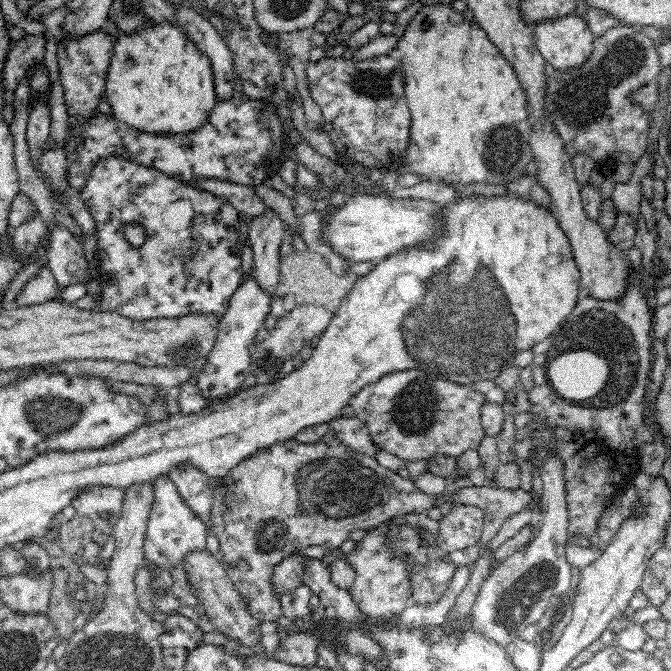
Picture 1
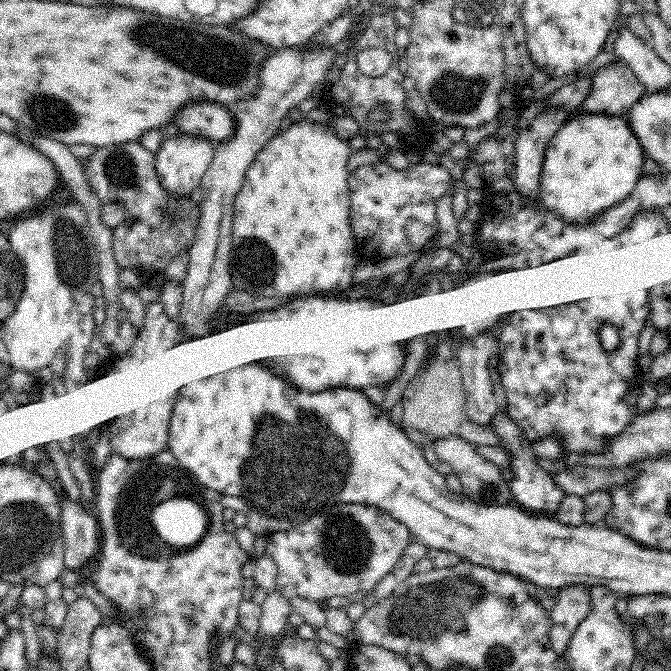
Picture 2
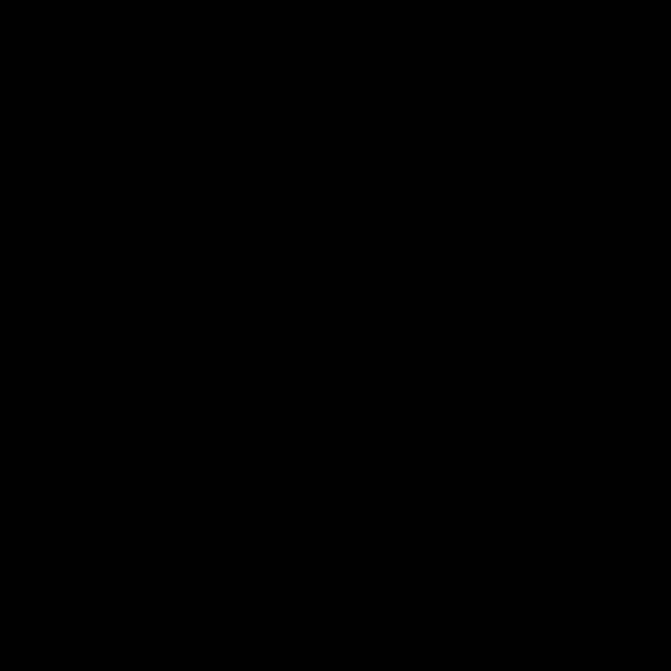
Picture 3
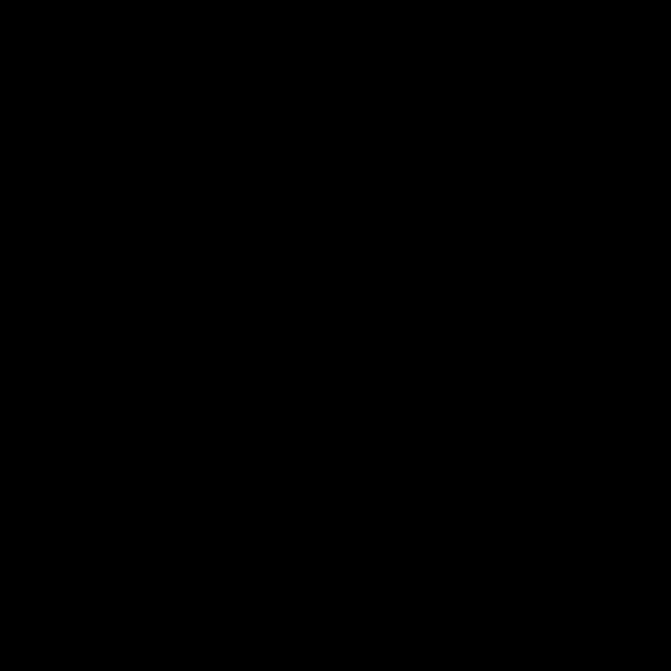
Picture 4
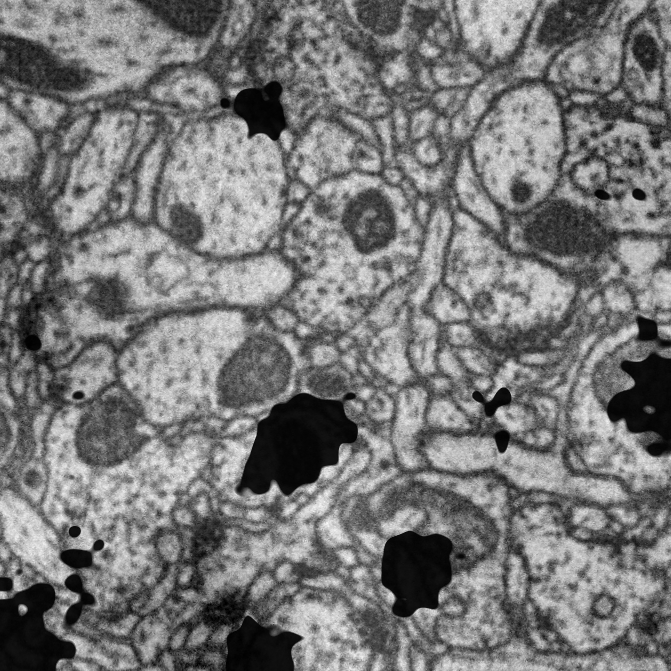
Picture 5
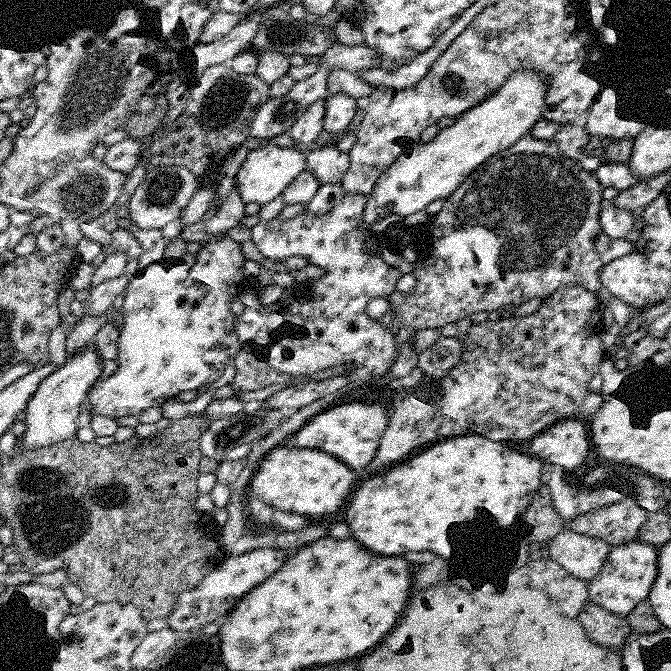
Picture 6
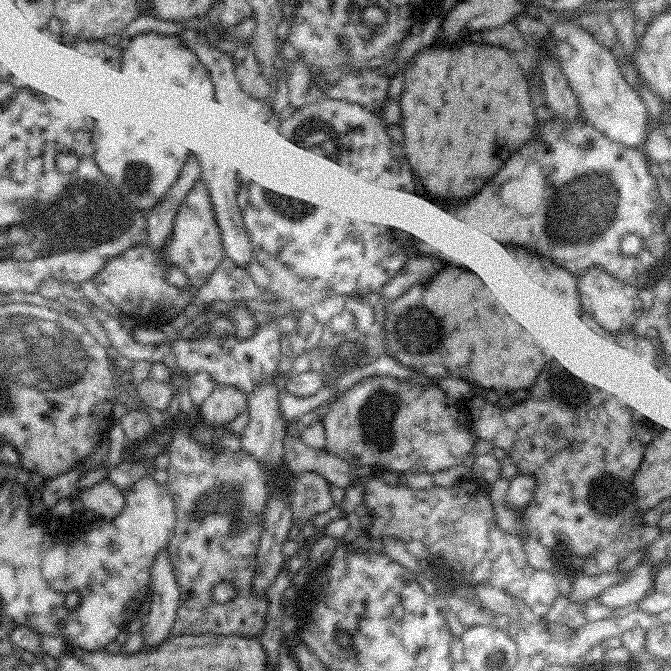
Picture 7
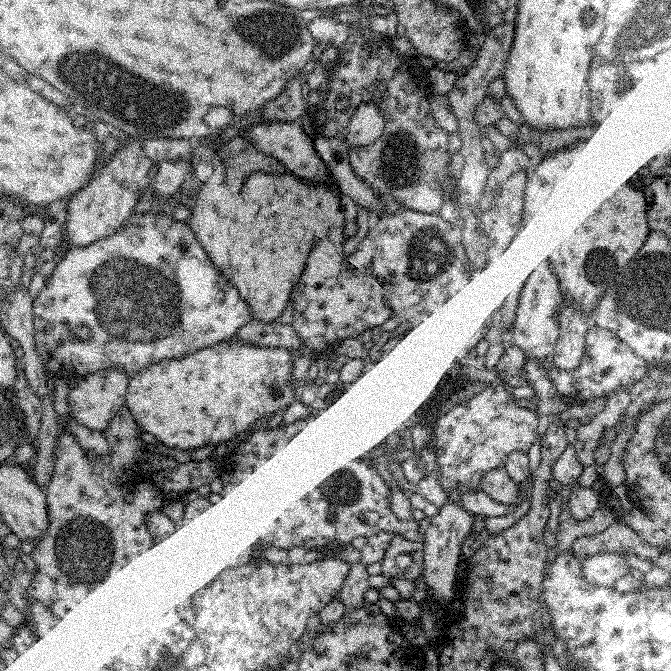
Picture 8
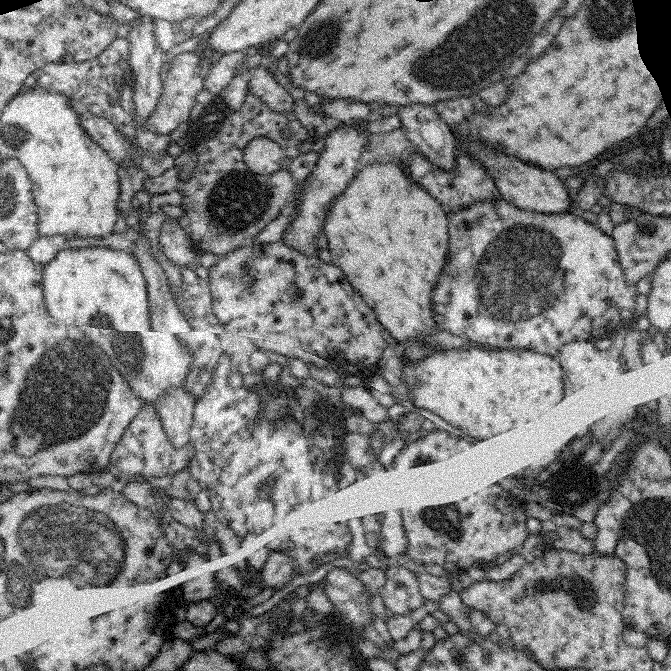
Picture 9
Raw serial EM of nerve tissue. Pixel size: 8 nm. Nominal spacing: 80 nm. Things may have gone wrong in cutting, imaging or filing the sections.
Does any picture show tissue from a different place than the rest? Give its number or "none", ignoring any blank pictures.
6

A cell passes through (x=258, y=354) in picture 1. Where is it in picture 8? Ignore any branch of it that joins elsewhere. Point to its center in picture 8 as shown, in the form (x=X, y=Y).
(x=495, y=483)

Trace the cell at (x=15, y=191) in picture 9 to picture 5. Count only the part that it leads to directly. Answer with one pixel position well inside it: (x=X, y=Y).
(x=594, y=63)

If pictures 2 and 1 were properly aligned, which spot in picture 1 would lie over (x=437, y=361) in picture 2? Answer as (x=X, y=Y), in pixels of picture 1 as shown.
(x=304, y=238)

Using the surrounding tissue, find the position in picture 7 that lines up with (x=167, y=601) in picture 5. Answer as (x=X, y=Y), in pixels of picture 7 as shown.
(x=521, y=554)

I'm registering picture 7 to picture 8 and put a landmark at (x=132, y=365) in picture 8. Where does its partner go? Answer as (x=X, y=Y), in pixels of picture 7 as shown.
(x=580, y=277)

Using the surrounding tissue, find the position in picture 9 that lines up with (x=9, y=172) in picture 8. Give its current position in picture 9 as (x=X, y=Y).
(x=598, y=124)

